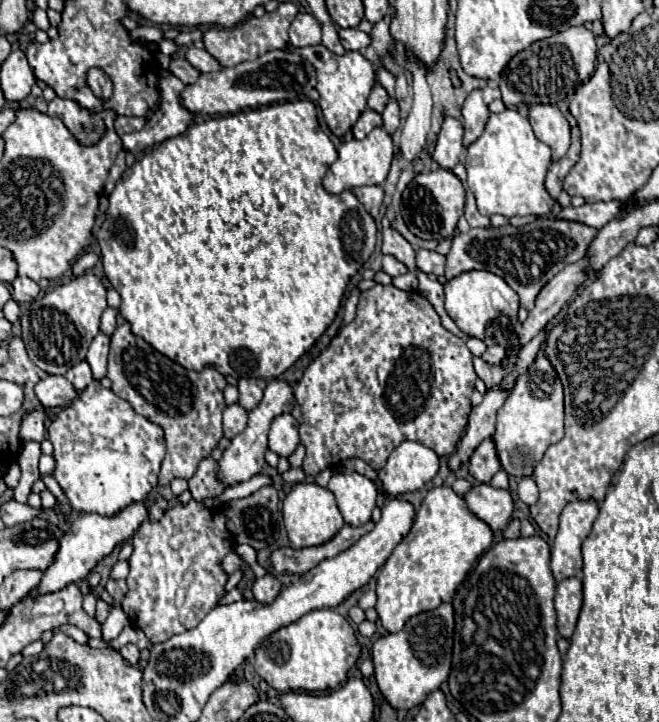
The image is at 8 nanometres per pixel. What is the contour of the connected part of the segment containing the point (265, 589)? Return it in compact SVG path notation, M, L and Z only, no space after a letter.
M271 573L263 575L261 579L257 579L253 583L253 587L251 587L253 597L259 599L261 603L271 603L271 599L275 599L279 589L281 589L281 579L277 575L271 575Z

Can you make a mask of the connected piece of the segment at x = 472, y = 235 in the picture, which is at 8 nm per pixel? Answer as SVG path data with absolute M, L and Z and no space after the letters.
M537 217L533 223L527 223L523 227L505 225L505 227L469 229L467 233L457 231L453 235L451 249L445 257L447 259L445 279L449 281L471 269L491 271L503 277L507 285L519 295L521 307L531 311L545 283L551 281L569 263L579 261L587 253L597 233L599 231L595 227L577 221L565 221L559 217Z

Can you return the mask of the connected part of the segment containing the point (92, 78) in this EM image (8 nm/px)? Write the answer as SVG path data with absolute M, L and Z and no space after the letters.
M89 69L87 71L87 85L99 99L109 99L113 95L113 83L101 69Z

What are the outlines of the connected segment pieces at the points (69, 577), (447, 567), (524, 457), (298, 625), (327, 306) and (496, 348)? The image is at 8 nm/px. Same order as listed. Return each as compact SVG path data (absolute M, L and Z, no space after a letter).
M137 501L137 503L127 505L125 509L121 509L119 513L115 513L111 517L103 517L99 513L81 513L81 517L77 517L71 523L71 529L63 535L61 545L59 545L59 555L55 555L55 563L43 573L43 583L39 587L35 587L35 591L31 591L31 595L59 591L65 585L69 585L71 581L75 583L79 579L89 577L89 573L95 569L95 565L103 557L107 557L115 545L125 543L133 537L133 533L147 519L147 509L149 509L149 501Z
M451 487L431 489L415 513L411 531L393 549L377 577L377 613L391 633L401 631L409 617L431 611L453 599L473 563L493 545L491 527L473 515Z
M539 353L533 365L517 377L515 387L503 407L497 411L493 443L503 471L507 475L531 475L545 449L563 439L563 387L549 359Z
M315 609L303 619L281 627L257 647L255 673L281 693L329 691L347 681L347 673L357 659L361 659L361 645L349 621L333 609Z
M293 101L199 121L183 135L165 139L163 143L151 147L141 159L127 167L109 195L109 207L105 213L107 217L99 227L97 241L103 255L105 275L121 295L119 311L131 325L131 331L143 337L161 355L173 359L185 369L203 371L205 367L213 367L219 373L231 375L235 379L261 377L267 381L285 373L333 323L349 279L363 267L375 249L375 221L355 199L355 195L351 191L331 195L321 185L321 179L335 159L337 150L329 137L319 129L315 105L311 101Z
M493 345L493 347L489 347L485 353L483 353L483 359L487 361L487 363L501 363L503 359L505 359L505 347L501 347L501 345Z

